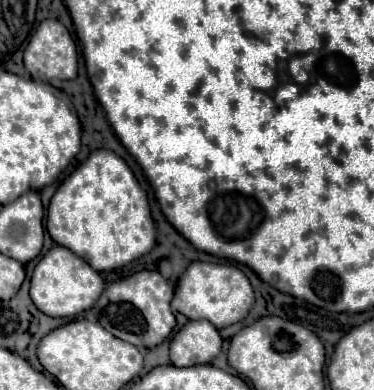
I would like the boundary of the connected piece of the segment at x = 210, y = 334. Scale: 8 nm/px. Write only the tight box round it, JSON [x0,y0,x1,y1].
[170,320,222,366]

